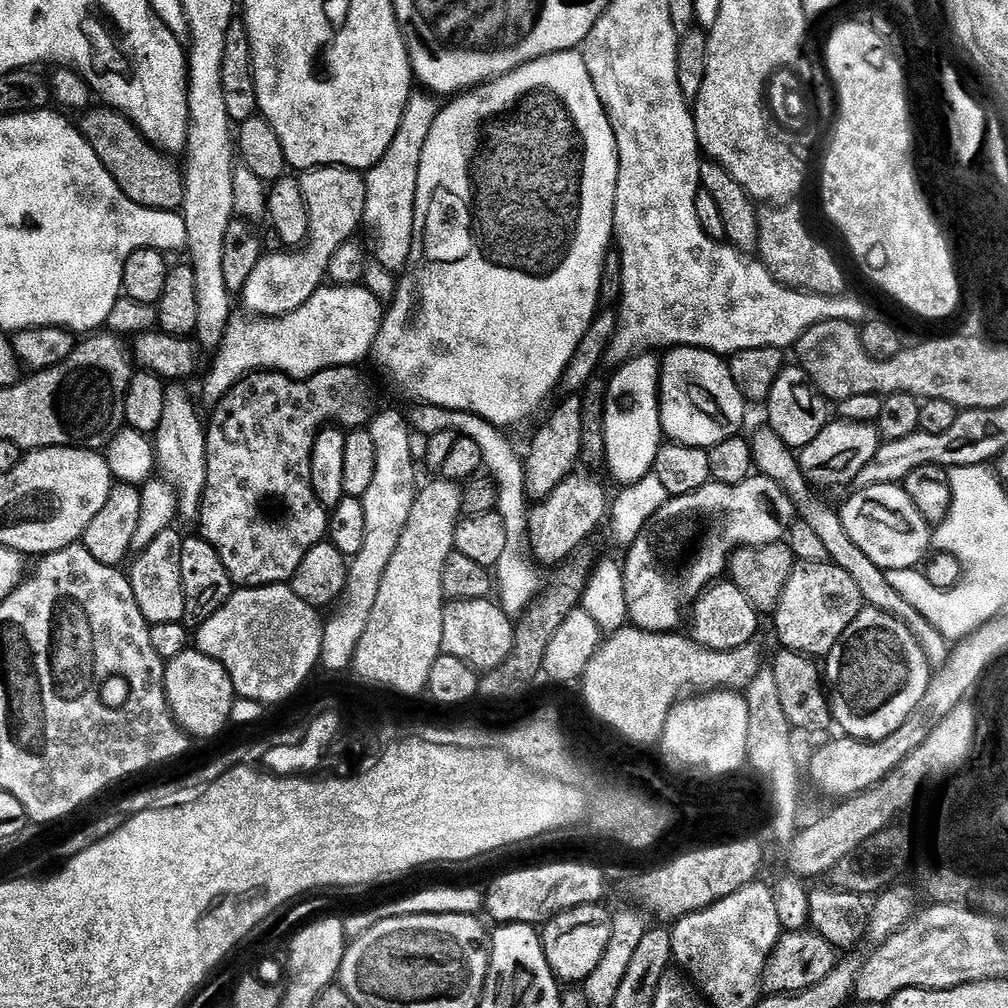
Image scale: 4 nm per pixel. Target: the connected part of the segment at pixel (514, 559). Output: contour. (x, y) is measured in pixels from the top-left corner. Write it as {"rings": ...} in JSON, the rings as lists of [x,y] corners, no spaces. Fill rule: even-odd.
{"rings":[[[416,406],[410,412],[410,424],[417,432],[424,432],[433,436],[435,432],[450,430],[461,436],[474,438],[482,450],[484,468],[490,473],[491,479],[496,482],[497,512],[506,524],[505,553],[499,558],[495,569],[496,586],[501,607],[508,615],[516,616],[534,598],[540,586],[540,578],[528,562],[526,556],[530,554],[530,496],[527,478],[525,476],[525,461],[522,456],[512,449],[512,444],[503,436],[501,429],[473,412],[453,412],[450,408],[437,408],[435,406]],[[528,497],[528,498],[527,498]],[[529,530],[529,534],[528,534]]]}

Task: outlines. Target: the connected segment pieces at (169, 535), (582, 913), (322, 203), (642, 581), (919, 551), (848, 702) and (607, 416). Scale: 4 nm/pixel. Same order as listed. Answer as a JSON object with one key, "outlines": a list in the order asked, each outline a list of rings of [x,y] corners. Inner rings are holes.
{"outlines":[[[[175,527],[162,530],[162,534],[158,534],[156,538],[146,547],[139,549],[135,553],[134,559],[131,561],[132,572],[130,571],[130,579],[132,581],[132,589],[134,590],[134,598],[138,602],[138,610],[142,610],[142,618],[146,618],[149,625],[162,623],[181,623],[186,610],[186,594],[182,594],[182,542],[185,537],[176,533]]],[[[603,903],[583,904],[553,916],[543,925],[544,953],[557,981],[584,982],[597,969],[606,953],[612,932],[613,913],[607,912],[604,907]]],[[[321,166],[305,171],[299,181],[310,214],[308,243],[303,250],[261,255],[242,293],[245,310],[256,318],[285,316],[305,304],[325,283],[334,250],[349,243],[364,223],[366,179],[357,169]]],[[[754,474],[746,482],[738,482],[738,486],[709,482],[702,490],[669,498],[652,517],[651,530],[641,532],[627,549],[628,561],[622,564],[629,621],[645,632],[671,633],[680,618],[680,606],[688,592],[695,593],[703,589],[716,578],[714,576],[718,572],[725,571],[730,555],[728,544],[775,544],[785,539],[786,530],[791,529],[796,519],[797,512],[784,493],[784,488],[770,477],[759,474]],[[674,518],[699,520],[697,545],[692,547],[688,540],[679,541],[678,547],[684,551],[684,565],[680,569],[668,568],[663,572],[658,562],[660,548],[656,545],[656,536],[652,531],[662,531],[664,524],[671,525]]],[[[899,483],[872,484],[869,488],[860,488],[838,513],[849,538],[871,562],[889,573],[912,568],[916,563],[919,565],[929,551],[929,521],[918,510],[918,506],[914,506],[914,502]]],[[[869,606],[846,626],[834,650],[828,652],[826,663],[826,691],[832,706],[832,719],[856,742],[879,742],[892,736],[894,730],[910,718],[918,702],[922,702],[934,671],[907,626]]],[[[636,354],[631,357],[632,368],[626,367],[626,365],[621,364],[615,369],[616,373],[611,373],[610,379],[608,381],[608,395],[604,398],[604,453],[606,455],[606,460],[610,462],[614,476],[617,480],[617,485],[627,486],[630,484],[636,484],[641,477],[651,473],[656,467],[656,455],[660,449],[662,443],[662,429],[660,426],[660,365],[661,361],[656,360],[652,354]]]]}

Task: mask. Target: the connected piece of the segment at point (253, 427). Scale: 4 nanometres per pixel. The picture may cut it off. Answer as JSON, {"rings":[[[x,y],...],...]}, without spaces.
{"rings":[[[356,366],[327,368],[321,372],[315,372],[313,376],[303,378],[293,378],[280,372],[261,370],[240,380],[215,405],[216,413],[213,414],[212,421],[209,422],[208,420],[206,424],[208,484],[204,491],[204,502],[200,508],[198,525],[200,524],[201,530],[199,529],[199,531],[202,533],[203,539],[210,541],[214,546],[214,550],[218,550],[218,554],[230,574],[233,585],[259,586],[262,584],[283,584],[291,581],[292,575],[298,570],[298,566],[302,562],[302,558],[306,558],[308,551],[327,537],[330,512],[329,509],[320,505],[320,499],[314,494],[314,486],[312,485],[312,451],[316,445],[316,433],[325,427],[327,422],[335,422],[345,429],[352,430],[357,426],[367,425],[372,420],[374,416],[374,409],[372,410],[372,388],[364,381],[364,376],[358,369],[359,367]]]}

